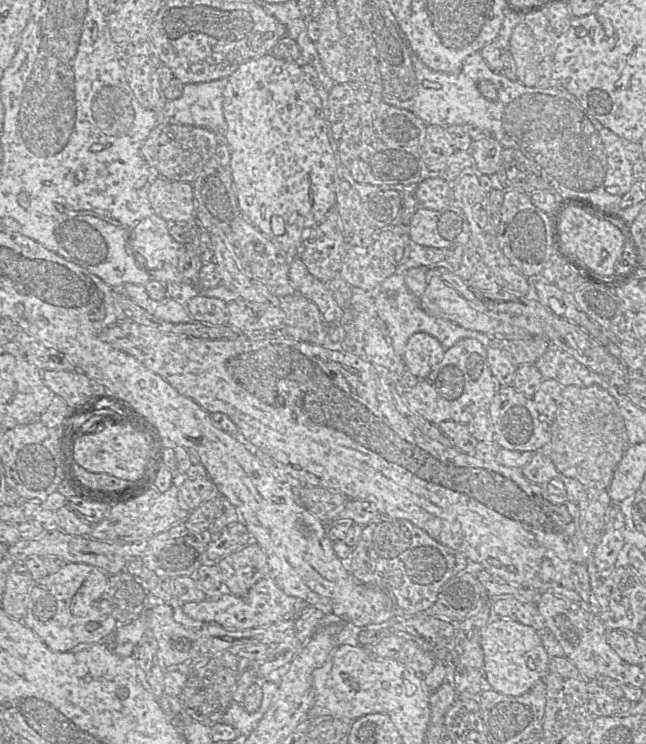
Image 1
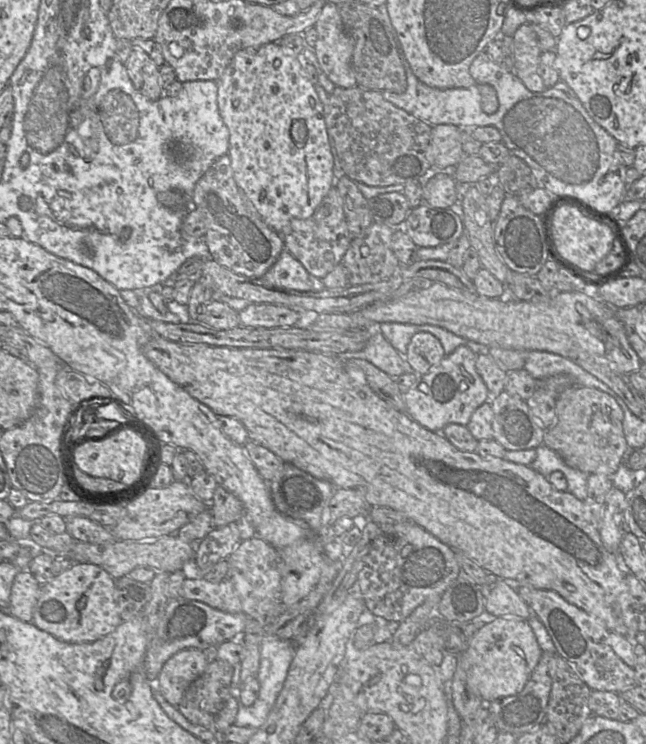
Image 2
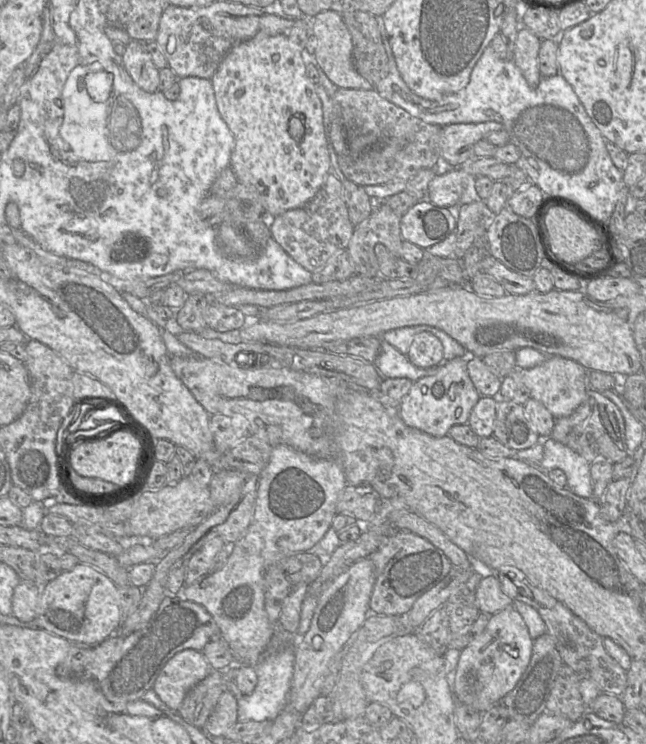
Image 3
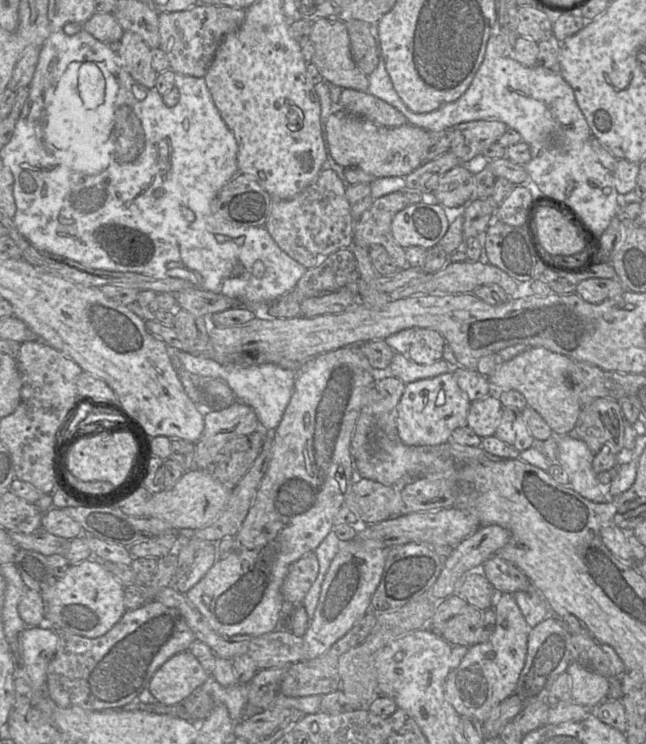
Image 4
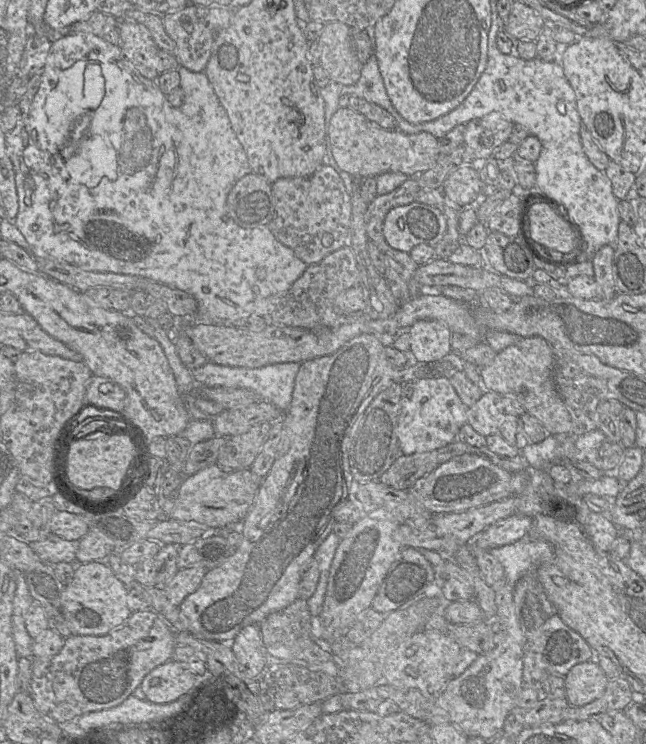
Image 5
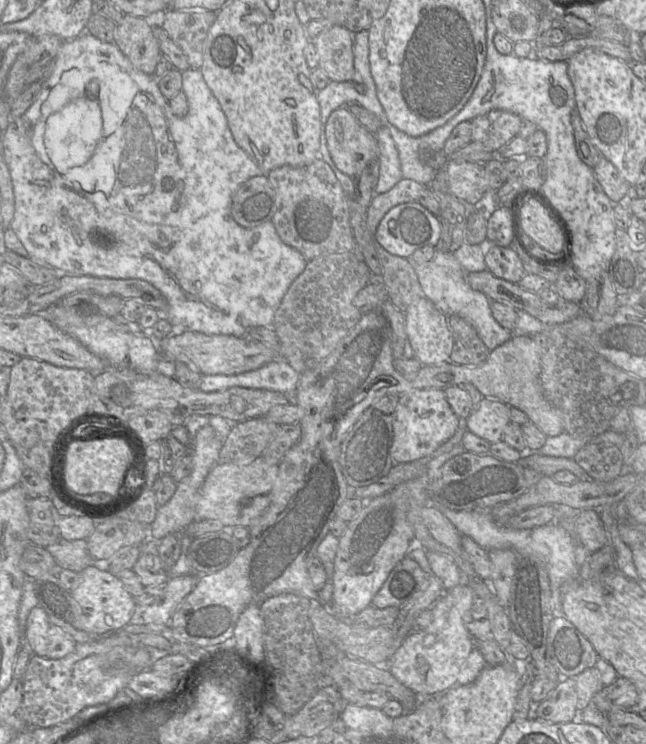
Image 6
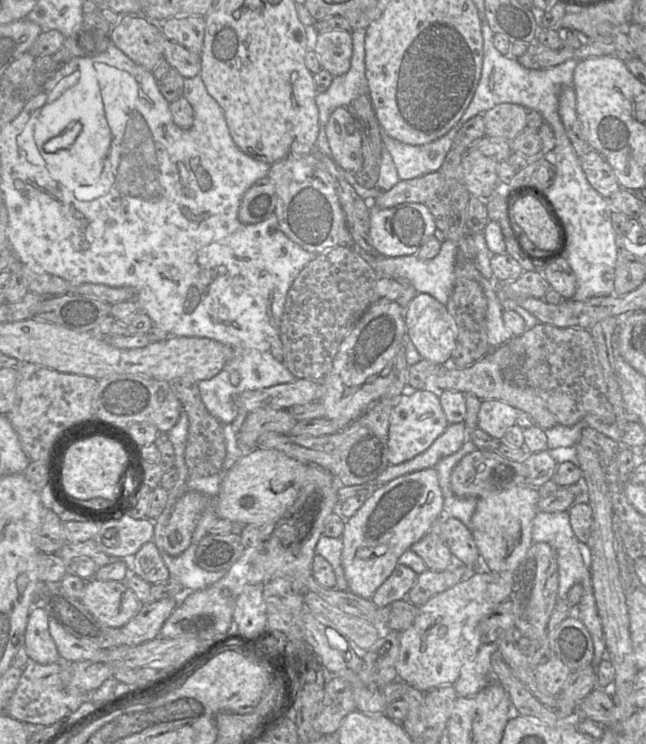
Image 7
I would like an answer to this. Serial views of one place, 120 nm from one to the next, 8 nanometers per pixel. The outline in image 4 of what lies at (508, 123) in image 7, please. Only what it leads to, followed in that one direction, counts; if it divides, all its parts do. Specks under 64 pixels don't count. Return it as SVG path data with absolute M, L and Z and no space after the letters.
M477 120L457 125L450 152L459 158L461 163L470 161L491 144L498 142L506 132L507 125L496 120Z

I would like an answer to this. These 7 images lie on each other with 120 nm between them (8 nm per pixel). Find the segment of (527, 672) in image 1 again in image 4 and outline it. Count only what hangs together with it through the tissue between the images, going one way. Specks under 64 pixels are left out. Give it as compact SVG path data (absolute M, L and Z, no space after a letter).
M497 593L493 607L496 615L494 633L487 642L468 648L459 666L445 681L445 697L461 717L485 722L493 709L515 693L525 665L527 641L531 628L526 623L513 594Z

